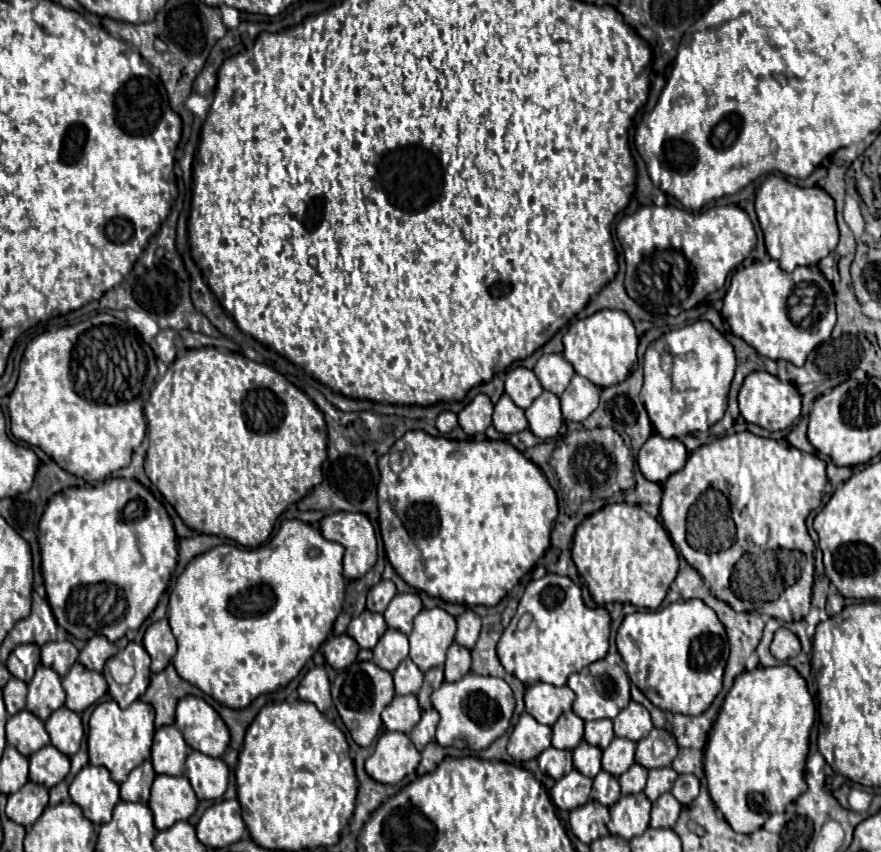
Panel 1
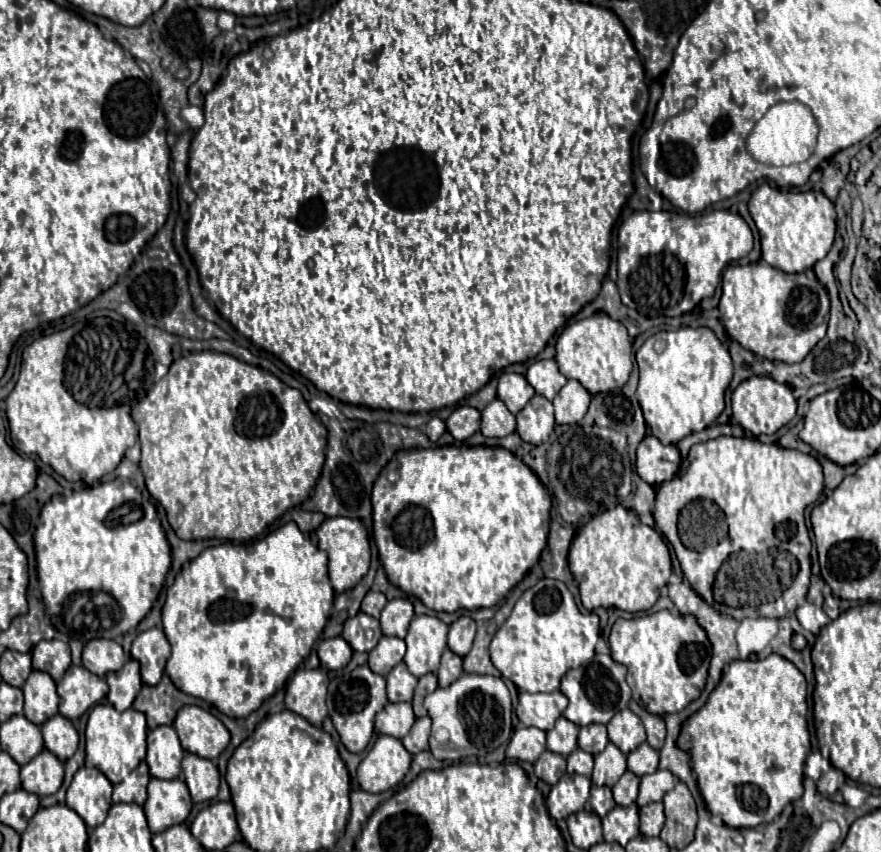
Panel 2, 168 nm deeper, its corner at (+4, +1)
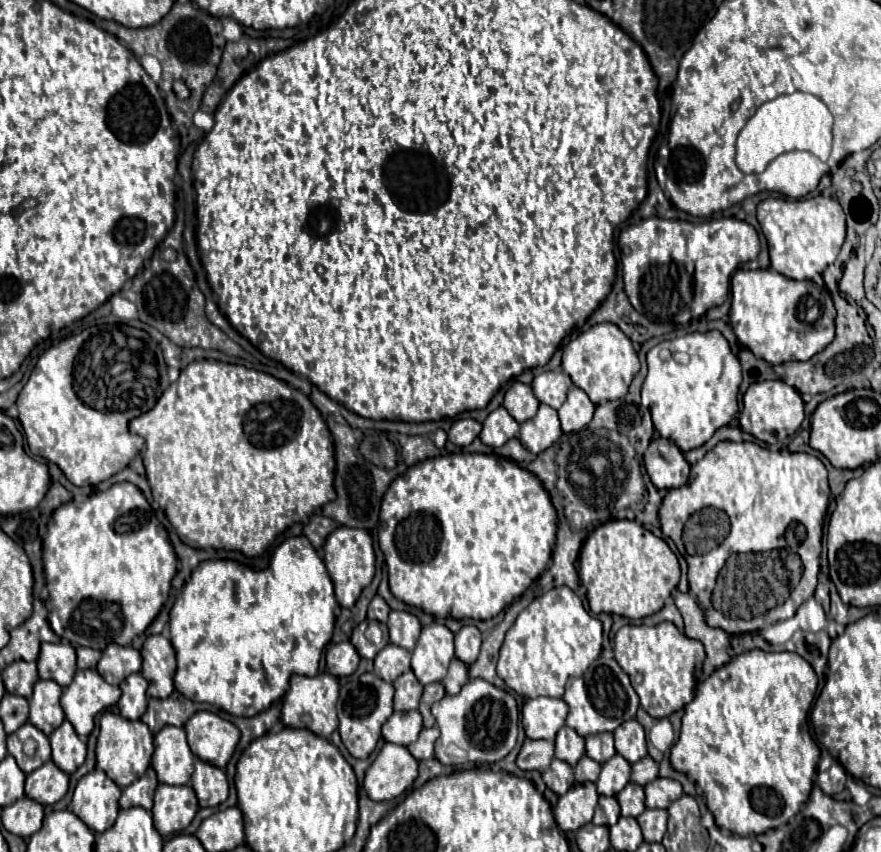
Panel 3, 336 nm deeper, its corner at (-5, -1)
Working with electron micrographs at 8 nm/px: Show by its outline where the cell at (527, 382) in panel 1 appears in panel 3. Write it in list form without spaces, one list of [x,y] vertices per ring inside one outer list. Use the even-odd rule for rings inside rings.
[[[513,382],[511,388],[505,392],[503,408],[521,424],[535,416],[537,408],[539,408],[539,400],[533,396],[531,386],[527,386],[523,382]]]

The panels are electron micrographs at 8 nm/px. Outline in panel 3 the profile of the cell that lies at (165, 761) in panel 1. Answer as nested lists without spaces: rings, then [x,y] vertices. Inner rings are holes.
[[[165,726],[153,738],[155,752],[151,766],[157,772],[159,784],[187,784],[193,774],[193,754],[187,746],[185,730]]]

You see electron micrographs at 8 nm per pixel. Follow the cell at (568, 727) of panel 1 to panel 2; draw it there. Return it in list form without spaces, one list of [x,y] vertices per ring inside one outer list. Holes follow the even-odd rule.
[[[560,716],[554,728],[548,732],[548,750],[568,756],[578,746],[578,726],[568,718]]]

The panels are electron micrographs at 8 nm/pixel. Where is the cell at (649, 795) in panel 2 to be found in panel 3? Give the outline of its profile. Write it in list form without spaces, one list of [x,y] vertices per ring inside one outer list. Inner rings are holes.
[[[657,778],[645,786],[645,806],[647,808],[667,808],[671,802],[683,796],[683,788],[677,780]]]

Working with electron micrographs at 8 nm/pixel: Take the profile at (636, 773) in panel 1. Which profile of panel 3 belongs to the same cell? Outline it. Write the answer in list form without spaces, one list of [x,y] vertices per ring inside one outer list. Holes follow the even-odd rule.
[[[629,782],[619,794],[617,802],[621,806],[621,816],[633,816],[637,818],[645,810],[645,794],[639,784]]]

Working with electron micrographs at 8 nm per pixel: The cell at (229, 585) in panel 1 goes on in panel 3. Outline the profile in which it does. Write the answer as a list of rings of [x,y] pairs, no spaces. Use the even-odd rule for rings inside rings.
[[[305,536],[285,540],[265,570],[251,570],[233,560],[201,562],[169,614],[171,644],[177,652],[175,688],[193,702],[215,704],[233,716],[255,716],[289,690],[291,674],[315,676],[323,648],[333,636],[337,600],[325,564]]]

